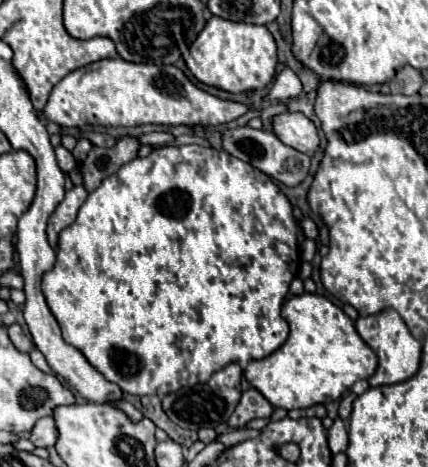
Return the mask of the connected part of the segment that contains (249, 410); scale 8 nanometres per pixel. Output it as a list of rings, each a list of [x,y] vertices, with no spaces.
[[[250,387],[242,393],[242,399],[240,399],[236,411],[232,413],[232,419],[228,421],[228,425],[246,427],[248,421],[260,419],[260,417],[270,417],[272,411],[274,411],[274,407],[256,389]]]

